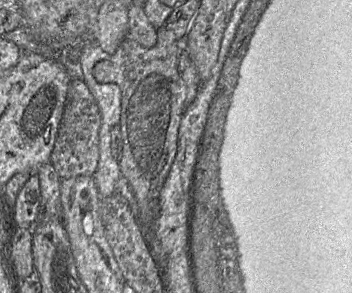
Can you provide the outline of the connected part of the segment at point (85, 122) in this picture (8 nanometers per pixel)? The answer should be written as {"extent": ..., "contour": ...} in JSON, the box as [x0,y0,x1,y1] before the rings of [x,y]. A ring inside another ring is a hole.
{"extent":[49,78,100,180],"contour":[[[71,78],[64,112],[49,160],[61,180],[77,176],[93,177],[99,160],[100,125],[100,111],[87,85],[79,78]]]}

